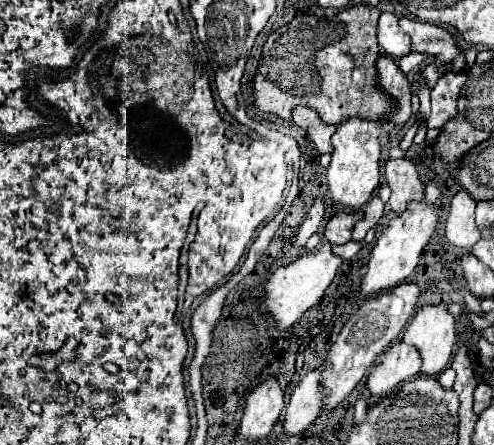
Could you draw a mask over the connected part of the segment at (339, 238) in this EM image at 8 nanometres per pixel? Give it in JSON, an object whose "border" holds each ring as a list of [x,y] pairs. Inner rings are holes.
{"border":[[[348,211],[334,213],[330,217],[330,221],[326,223],[326,227],[324,227],[326,241],[330,241],[332,245],[344,245],[344,243],[348,243],[354,223],[356,223],[354,213],[348,213]]]}

